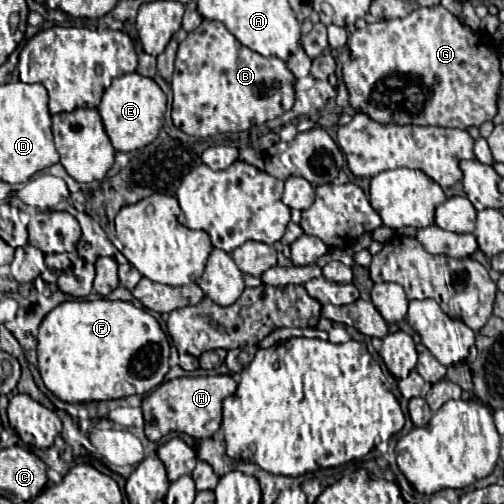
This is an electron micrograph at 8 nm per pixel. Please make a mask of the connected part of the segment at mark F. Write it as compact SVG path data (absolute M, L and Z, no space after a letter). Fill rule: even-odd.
M70 300L58 304L39 326L37 369L44 386L64 402L100 402L144 394L168 374L170 344L158 320L132 302Z

